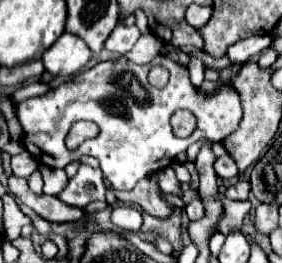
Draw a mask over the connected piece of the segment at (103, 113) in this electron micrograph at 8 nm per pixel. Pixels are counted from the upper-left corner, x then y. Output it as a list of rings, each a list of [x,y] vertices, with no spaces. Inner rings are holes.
[[[157,55],[147,65],[137,65],[125,57],[101,61],[95,67],[77,73],[49,93],[25,99],[17,105],[17,117],[25,131],[23,145],[41,165],[63,169],[81,155],[91,155],[99,159],[101,171],[111,185],[121,191],[129,191],[143,177],[169,167],[177,153],[185,151],[201,137],[207,137],[215,143],[223,141],[231,131],[235,131],[242,115],[240,96],[231,87],[219,85],[215,91],[205,93],[191,83],[187,67],[179,65],[167,55]],[[153,65],[163,65],[171,73],[169,83],[163,89],[155,89],[147,83],[147,71]],[[177,109],[189,109],[197,117],[197,131],[193,131],[187,139],[177,139],[171,133],[169,117]],[[81,119],[97,123],[99,135],[85,141],[75,151],[69,151],[65,145],[67,129],[71,121]]]

